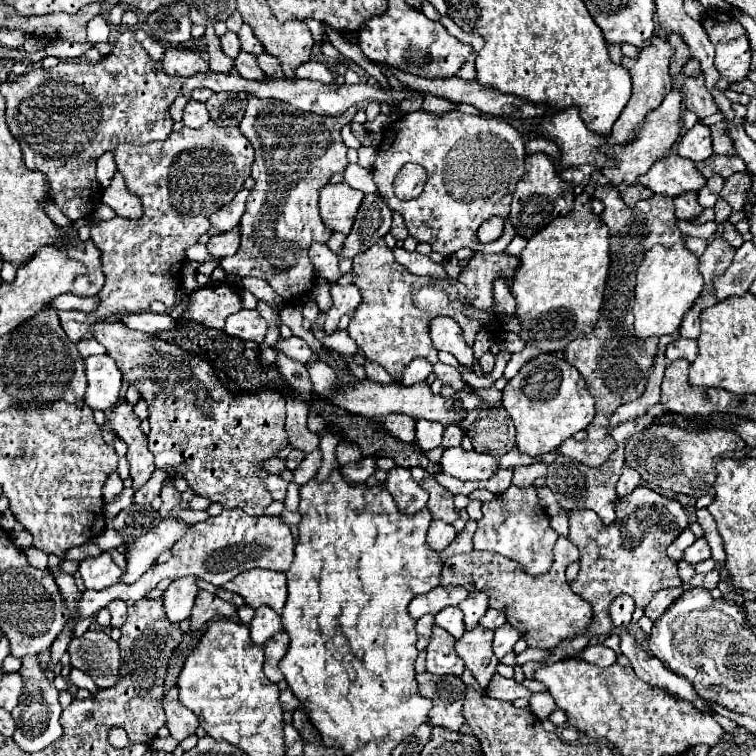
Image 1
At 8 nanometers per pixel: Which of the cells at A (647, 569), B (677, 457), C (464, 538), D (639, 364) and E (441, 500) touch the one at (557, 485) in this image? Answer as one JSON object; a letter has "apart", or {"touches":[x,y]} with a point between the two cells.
{"A":{"touches":[597,514]},"B":{"touches":[629,440]},"C":"apart","D":{"touches":[597,466]},"E":"apart"}

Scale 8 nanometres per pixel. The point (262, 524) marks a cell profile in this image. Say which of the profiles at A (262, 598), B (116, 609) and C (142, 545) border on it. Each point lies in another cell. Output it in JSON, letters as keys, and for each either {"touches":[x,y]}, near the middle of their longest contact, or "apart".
{"A":{"touches":[247,570]},"B":{"touches":[114,599]},"C":{"touches":[139,578]}}

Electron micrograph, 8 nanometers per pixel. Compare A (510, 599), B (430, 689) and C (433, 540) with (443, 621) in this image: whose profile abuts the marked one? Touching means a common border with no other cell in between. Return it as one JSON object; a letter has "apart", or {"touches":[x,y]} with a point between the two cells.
{"A":"apart","B":"apart","C":"apart"}

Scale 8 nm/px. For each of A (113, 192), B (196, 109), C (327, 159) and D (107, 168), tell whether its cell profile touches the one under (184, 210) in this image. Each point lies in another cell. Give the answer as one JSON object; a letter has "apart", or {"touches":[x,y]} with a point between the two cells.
{"A":{"touches":[132,194]},"B":{"touches":[198,127]},"C":{"touches":[251,145]},"D":{"touches":[115,160]}}

